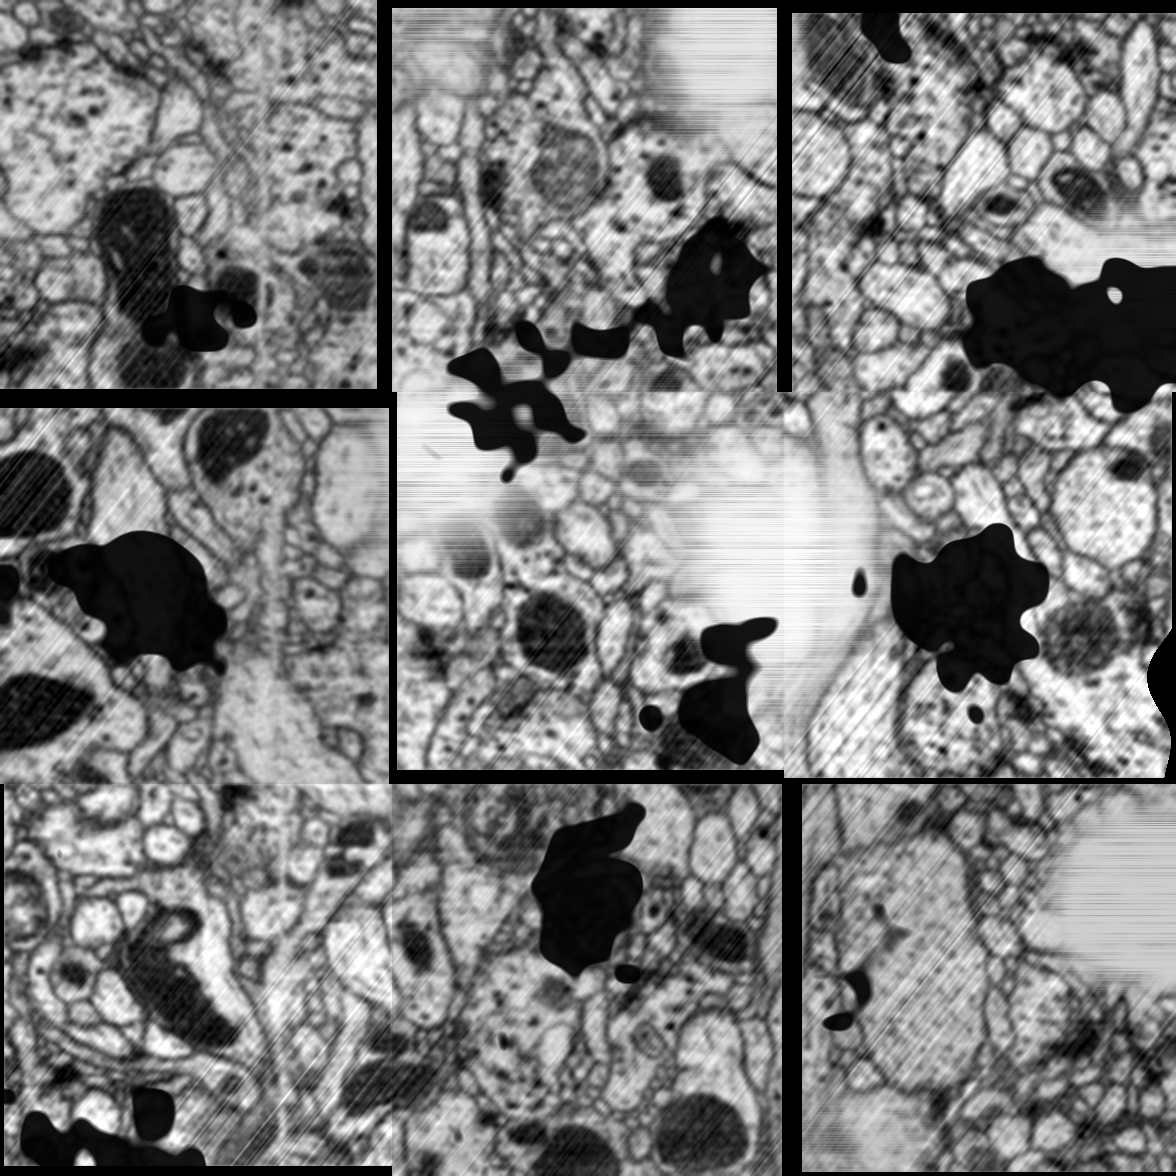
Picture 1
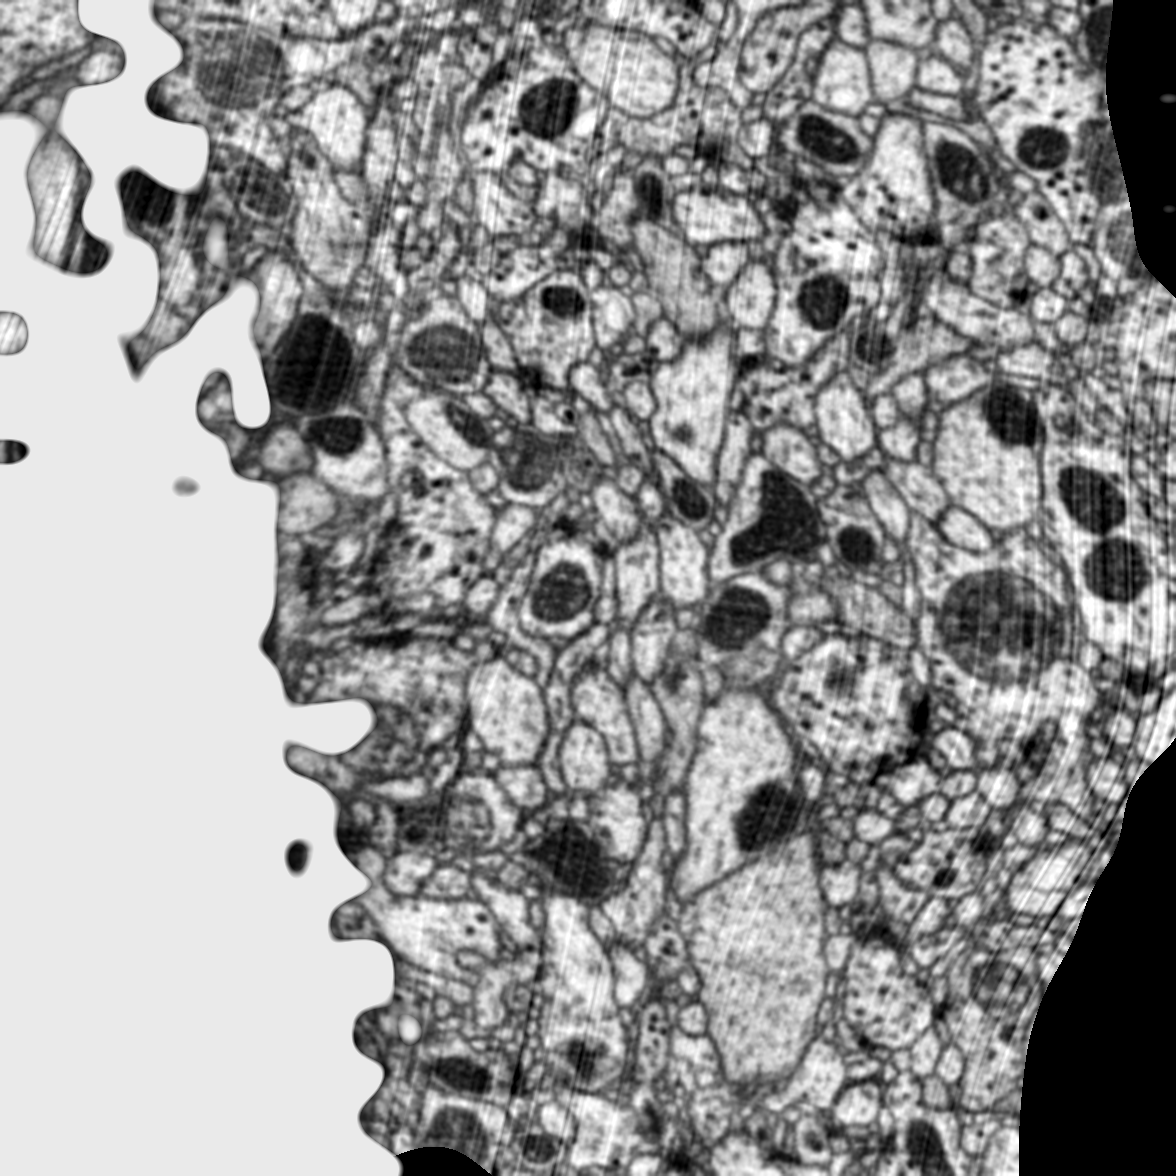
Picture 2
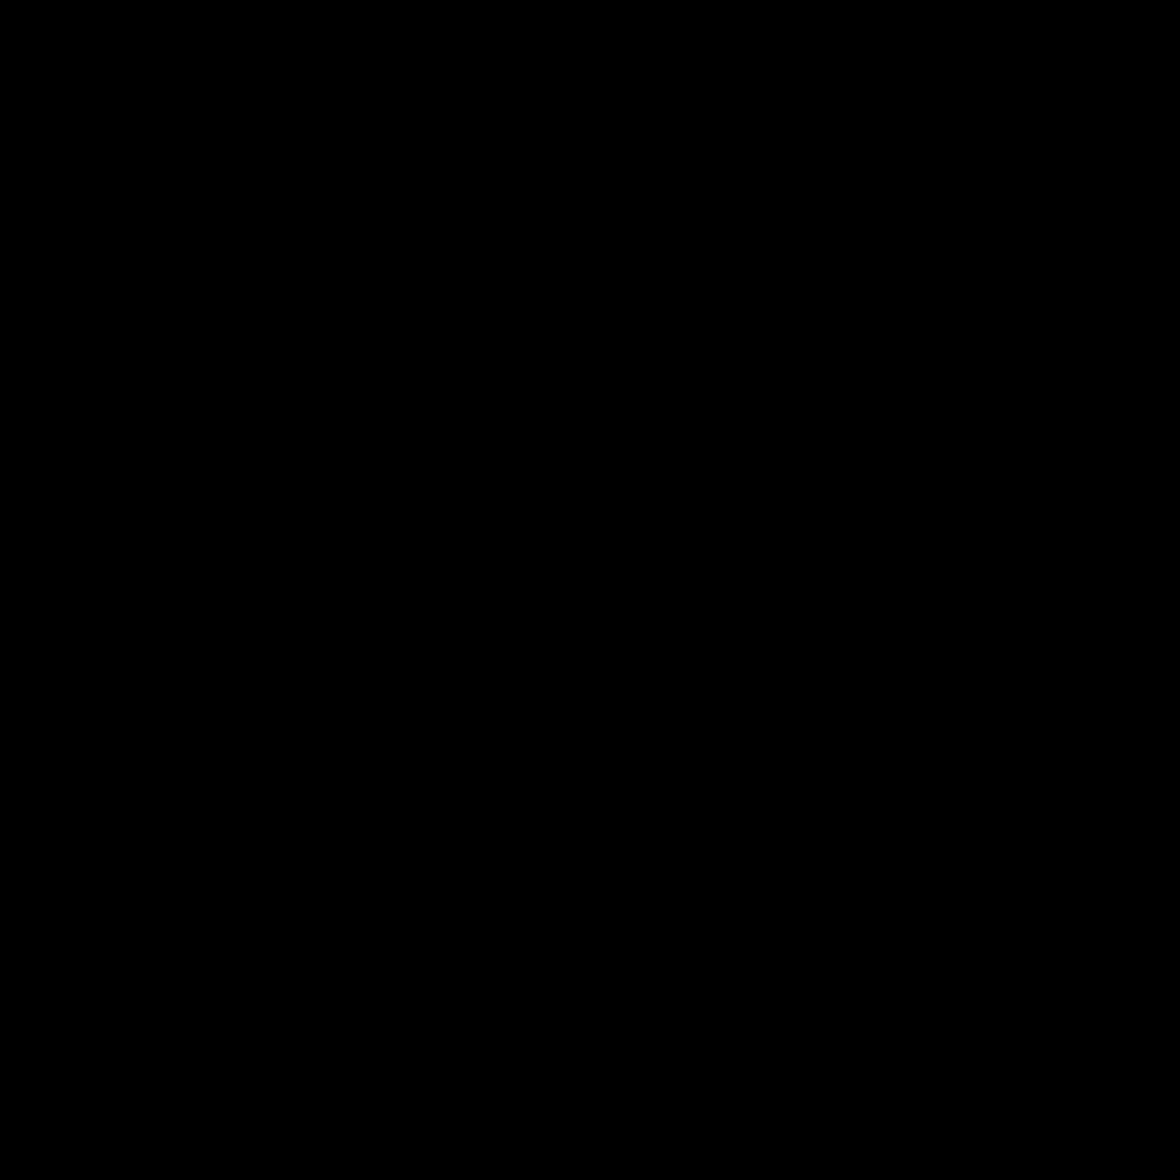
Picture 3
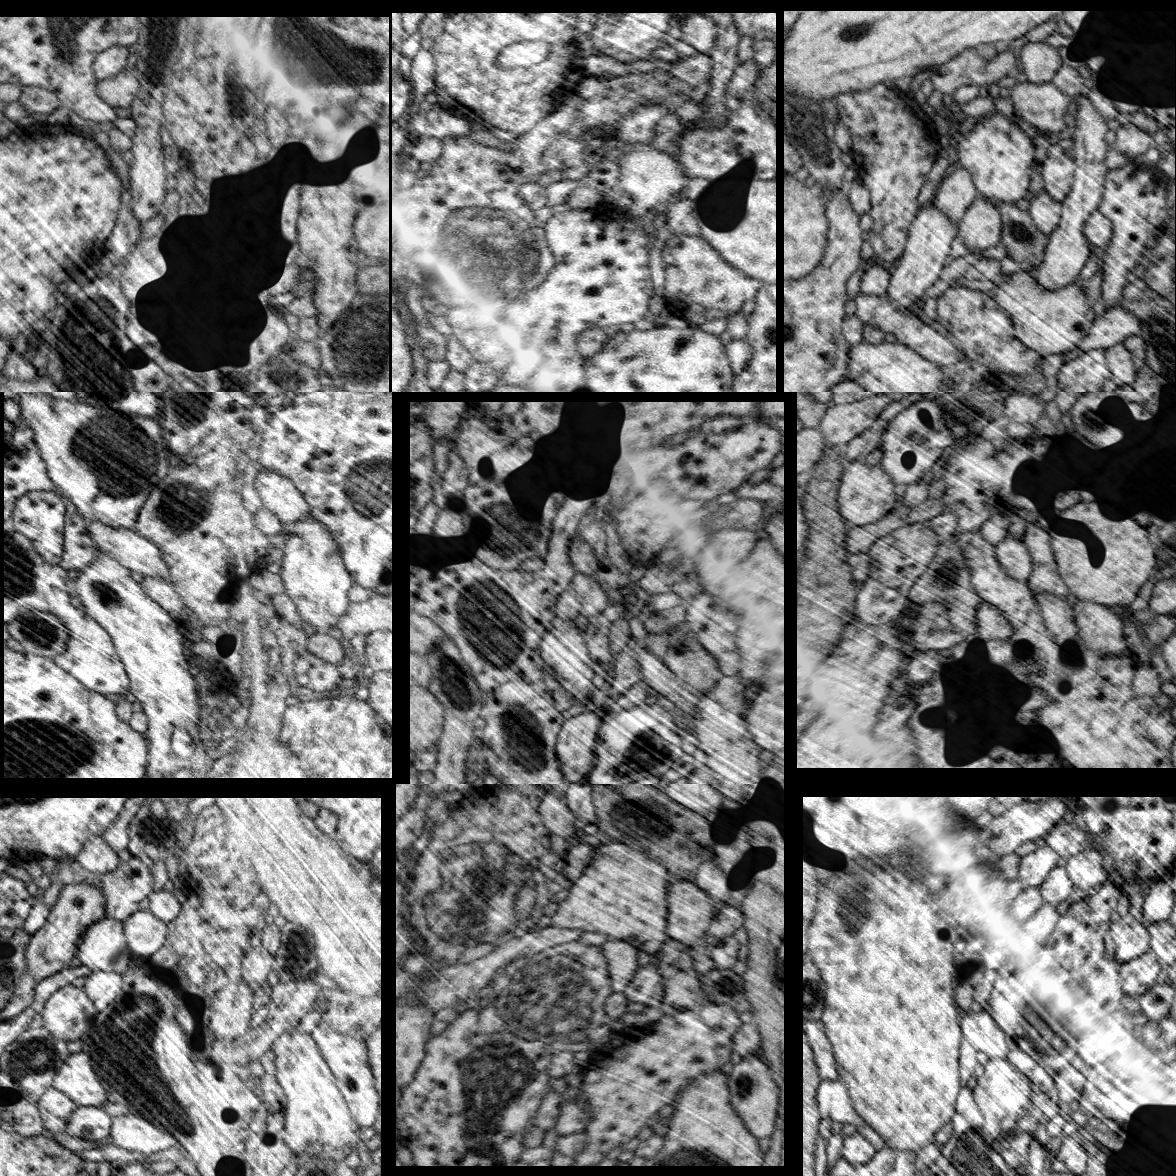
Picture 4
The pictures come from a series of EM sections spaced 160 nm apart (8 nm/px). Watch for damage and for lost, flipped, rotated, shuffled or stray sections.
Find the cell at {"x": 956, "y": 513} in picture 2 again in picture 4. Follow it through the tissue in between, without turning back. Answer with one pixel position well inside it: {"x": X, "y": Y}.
{"x": 1098, "y": 627}

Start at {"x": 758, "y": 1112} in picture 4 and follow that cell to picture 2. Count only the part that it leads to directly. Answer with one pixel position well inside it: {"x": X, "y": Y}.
{"x": 632, "y": 976}

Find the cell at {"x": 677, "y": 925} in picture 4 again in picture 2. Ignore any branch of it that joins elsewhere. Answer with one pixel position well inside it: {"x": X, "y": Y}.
{"x": 583, "y": 760}

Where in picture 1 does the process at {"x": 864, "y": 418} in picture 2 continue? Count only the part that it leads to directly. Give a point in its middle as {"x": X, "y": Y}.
{"x": 1081, "y": 655}

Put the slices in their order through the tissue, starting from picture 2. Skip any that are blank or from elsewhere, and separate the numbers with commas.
2, 1, 4

